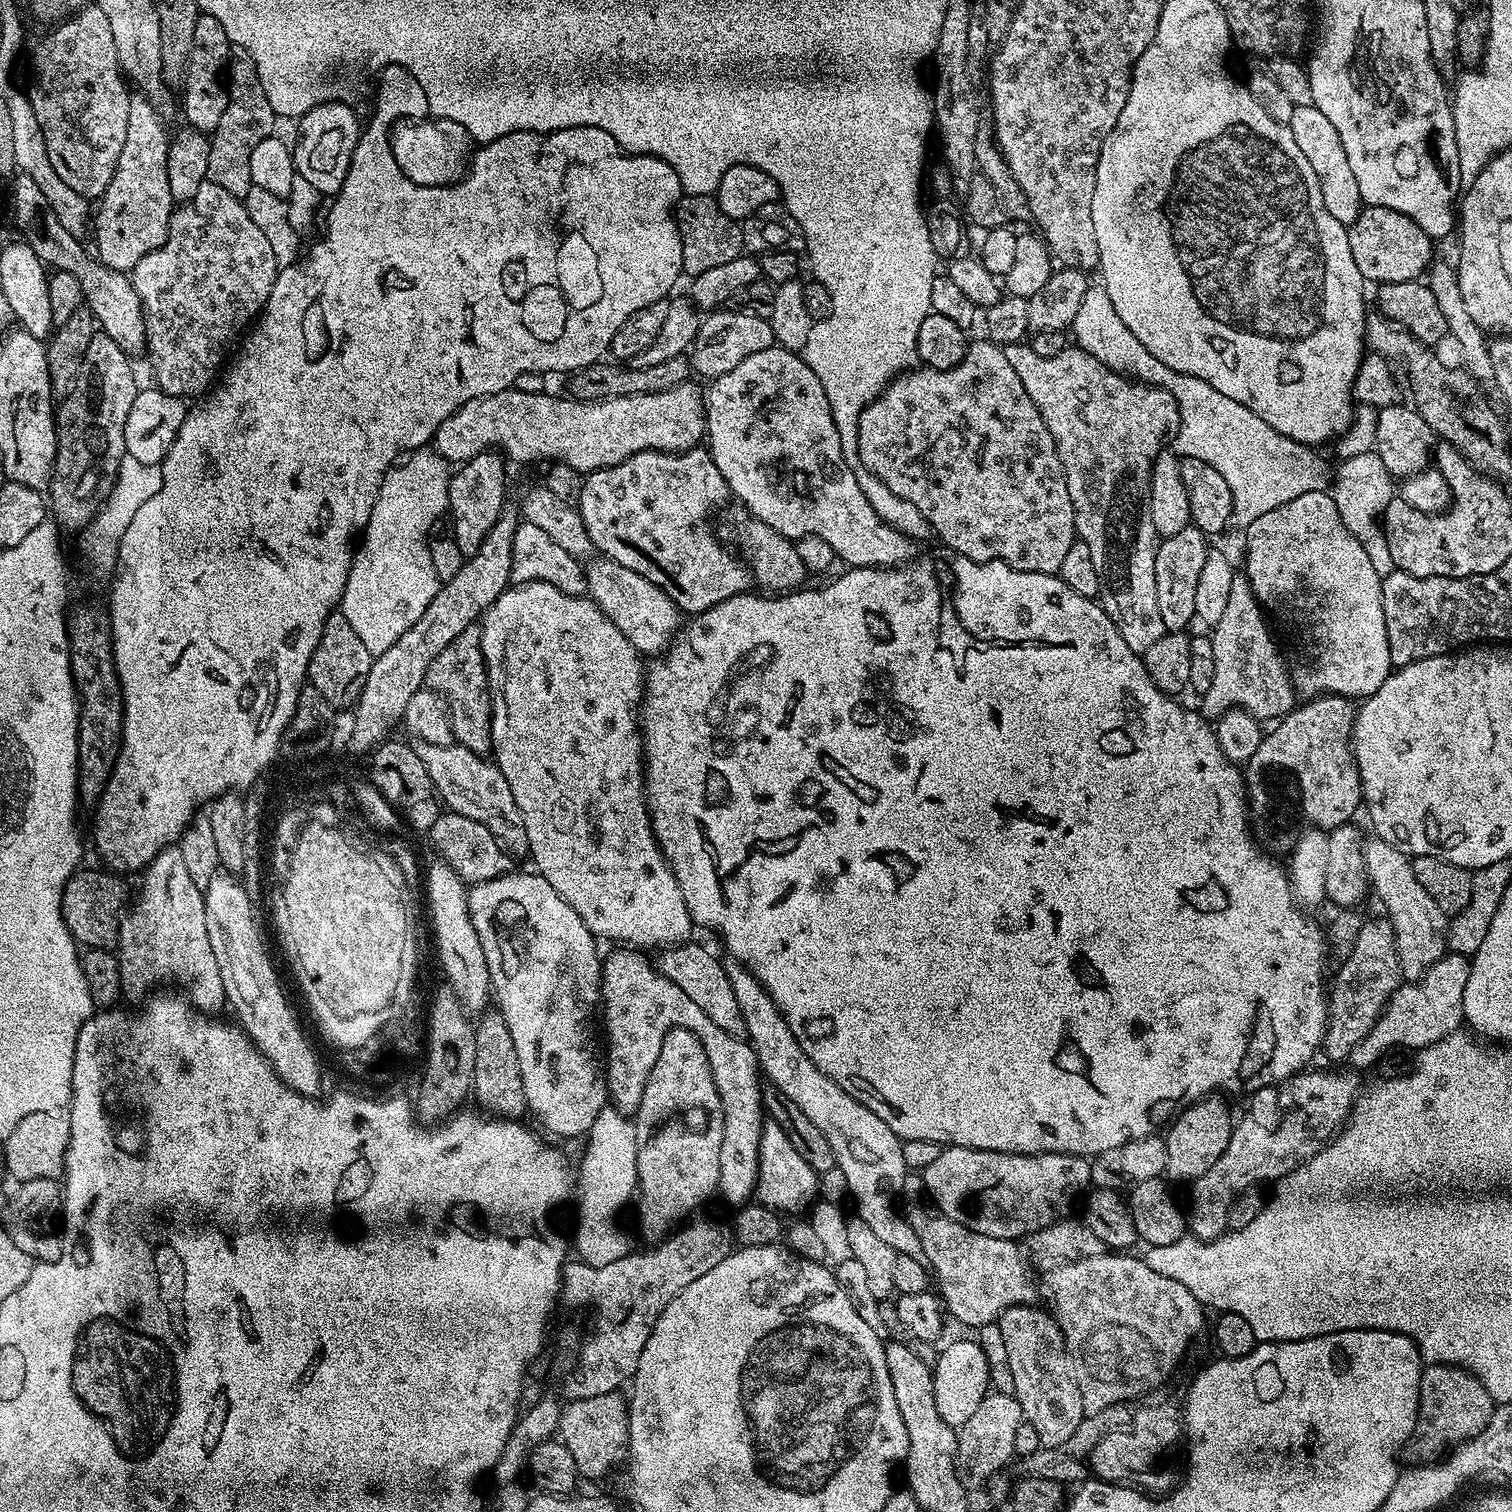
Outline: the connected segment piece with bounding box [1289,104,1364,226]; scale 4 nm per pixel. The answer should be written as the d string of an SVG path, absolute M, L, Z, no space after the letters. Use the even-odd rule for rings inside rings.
M1314 104L1298 106L1292 112L1289 128L1294 135L1298 150L1305 155L1319 180L1322 202L1326 210L1346 226L1354 223L1364 203L1359 193L1358 182L1351 172L1350 162L1347 161L1346 150L1343 149L1342 140L1338 137L1338 130L1331 125L1330 118L1322 114Z

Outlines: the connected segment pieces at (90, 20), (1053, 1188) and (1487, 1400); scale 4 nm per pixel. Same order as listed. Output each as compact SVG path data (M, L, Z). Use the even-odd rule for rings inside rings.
M92 2L45 32L48 33L32 48L32 85L26 88L28 101L34 110L34 118L38 118L54 174L78 195L99 198L110 186L110 178L114 178L118 154L122 154L126 126L130 122L130 88L118 66L110 24L106 22L106 14Z
M944 1146L938 1158L923 1170L922 1178L925 1184L923 1187L926 1192L928 1187L932 1195L931 1203L943 1216L954 1218L954 1222L978 1234L1020 1242L1033 1232L1073 1215L1072 1203L1076 1195L1078 1200L1081 1193L1092 1184L1092 1166L1085 1157L1071 1156L1068 1152L1040 1152L1037 1156L1027 1156L1013 1152Z
M1428 1364L1420 1374L1418 1414L1407 1451L1412 1451L1416 1462L1439 1461L1453 1446L1474 1439L1488 1425L1493 1411L1492 1395L1467 1368L1456 1364Z

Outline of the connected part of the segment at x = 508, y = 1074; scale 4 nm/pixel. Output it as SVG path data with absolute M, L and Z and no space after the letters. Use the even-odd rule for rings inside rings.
M498 1010L485 1011L479 1020L475 1025L476 1057L472 1096L481 1104L479 1107L493 1117L505 1120L523 1117L528 1112L528 1103L526 1090L522 1086L522 1066L518 1066L518 1050L514 1050L514 1038L510 1038L510 1026L506 1026L506 1018Z

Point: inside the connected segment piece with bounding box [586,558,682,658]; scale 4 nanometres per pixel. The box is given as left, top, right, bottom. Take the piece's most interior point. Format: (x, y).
(643, 612)

